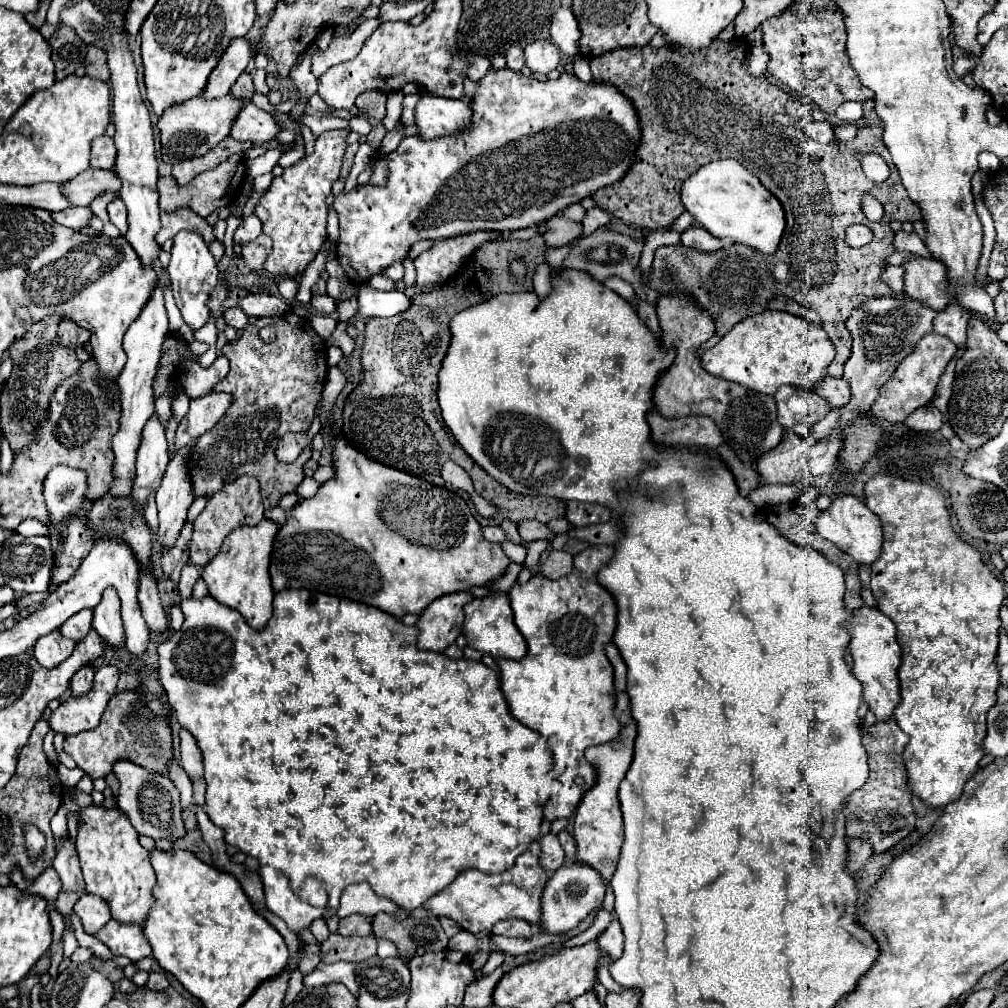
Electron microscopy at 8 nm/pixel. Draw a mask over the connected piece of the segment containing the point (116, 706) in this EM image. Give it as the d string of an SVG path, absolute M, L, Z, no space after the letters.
M133 688L119 692L109 700L97 728L65 738L63 750L77 762L81 770L85 770L95 780L111 774L117 760L129 760L155 774L167 774L173 758L171 742L171 726L167 726L163 718L155 718L151 710L139 702L139 688Z

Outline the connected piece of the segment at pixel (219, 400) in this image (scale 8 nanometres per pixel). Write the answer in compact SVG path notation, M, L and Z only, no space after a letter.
M209 392L205 396L193 398L189 412L179 422L179 429L175 434L175 448L179 450L192 446L203 432L211 430L219 422L219 418L225 414L229 404L231 404L229 394Z

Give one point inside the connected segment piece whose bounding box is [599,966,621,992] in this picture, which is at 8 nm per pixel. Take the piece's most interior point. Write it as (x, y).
(605, 978)

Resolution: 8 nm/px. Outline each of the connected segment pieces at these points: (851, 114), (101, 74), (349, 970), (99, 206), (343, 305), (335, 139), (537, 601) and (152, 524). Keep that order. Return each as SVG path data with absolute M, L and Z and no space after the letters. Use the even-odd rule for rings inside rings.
M843 102L837 112L835 112L835 118L841 120L841 122L859 122L863 118L863 110L861 110L861 104L859 102Z
M89 46L87 58L85 58L85 74L95 80L109 80L109 68L105 62L105 52L97 46Z
M335 962L335 964L319 964L310 974L304 976L303 986L321 986L329 982L343 982L355 996L359 994L359 988L355 984L355 964L351 962Z
M99 194L99 198L95 198L91 204L89 204L89 208L91 208L91 212L95 214L95 216L99 216L103 222L107 222L109 218L107 218L107 212L105 212L105 208L107 208L107 204L111 202L111 200L115 200L117 196L111 196L111 194Z
M353 296L353 298L337 304L337 318L339 318L341 322L351 320L351 318L355 316L355 312L357 312L357 296Z
M349 128L343 130L327 130L317 136L313 152L303 156L293 166L285 168L279 178L273 178L267 194L255 208L255 214L263 222L263 232L273 240L273 254L265 260L263 268L273 276L303 276L305 268L315 260L321 252L323 242L327 240L327 204L325 198L331 192L333 182L339 178L341 160L347 150L345 138L349 136Z
M589 546L583 552L575 554L571 574L549 580L541 574L533 574L527 584L515 584L509 590L511 608L515 614L515 624L527 642L527 656L523 660L507 660L495 658L499 668L501 690L507 700L509 712L527 728L539 732L547 738L549 748L553 750L553 778L561 782L557 796L553 796L545 808L545 820L553 822L555 818L569 818L575 814L583 794L591 790L597 782L597 770L585 760L585 750L595 744L607 744L619 736L619 722L613 714L615 708L615 686L613 686L613 668L605 656L605 644L611 642L615 626L617 626L617 610L613 596L597 582L599 566L607 564L613 556L611 546ZM575 776L585 780L585 786L577 788Z
M151 494L151 498L147 498L147 504L145 504L145 520L149 524L149 528L153 532L157 532L157 508L155 508L155 496Z

